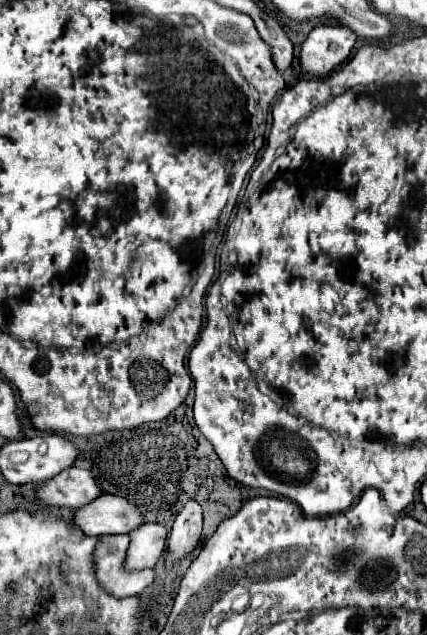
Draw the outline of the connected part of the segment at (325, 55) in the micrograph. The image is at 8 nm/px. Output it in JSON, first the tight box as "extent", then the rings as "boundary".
{"extent":[300,25,356,77],"boundary":[[[318,25],[300,45],[300,67],[326,77],[350,57],[354,43],[356,33],[344,25]]]}

